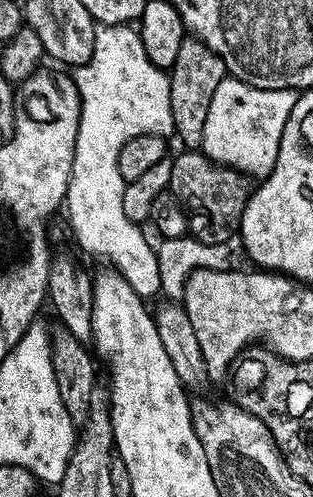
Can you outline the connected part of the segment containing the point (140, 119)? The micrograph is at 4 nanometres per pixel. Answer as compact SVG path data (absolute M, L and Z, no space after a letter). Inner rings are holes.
M101 25L95 35L95 51L85 65L76 66L72 74L77 94L81 100L79 115L79 135L75 139L75 159L71 167L69 190L63 205L69 208L69 225L77 236L77 241L89 253L102 257L105 263L116 269L131 283L131 287L143 299L161 293L157 250L141 234L142 226L127 219L123 211L123 191L127 182L119 175L119 151L133 137L139 135L159 135L168 138L173 133L173 112L171 111L171 91L169 74L151 63L144 51L141 34L129 25Z

